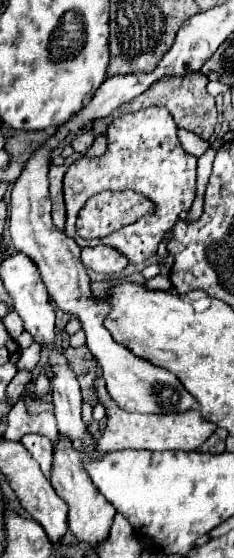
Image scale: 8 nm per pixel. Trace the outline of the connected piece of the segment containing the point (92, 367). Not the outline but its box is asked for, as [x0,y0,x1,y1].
[64,345,102,405]

